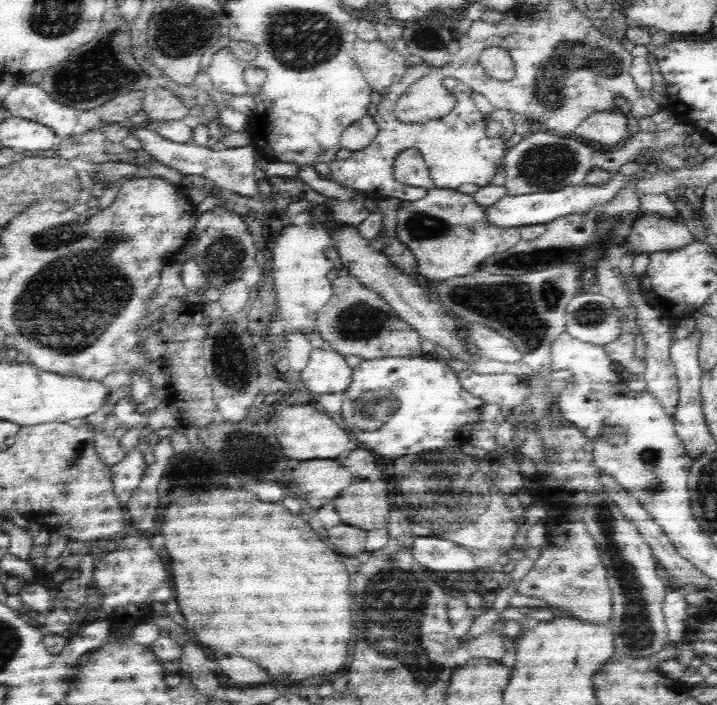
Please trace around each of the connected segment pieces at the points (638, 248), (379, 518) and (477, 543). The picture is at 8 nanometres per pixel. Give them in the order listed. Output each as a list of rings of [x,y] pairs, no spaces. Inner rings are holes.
[[[646,213],[632,226],[625,246],[635,255],[643,252],[649,255],[684,248],[695,240],[685,224]]]
[[[384,482],[350,484],[342,496],[334,500],[340,520],[362,530],[376,530],[388,526],[390,504]]]
[[[492,486],[492,488],[490,488],[490,504],[488,504],[486,512],[484,512],[474,524],[464,524],[464,528],[448,534],[448,540],[450,540],[450,542],[456,542],[458,546],[468,548],[478,568],[490,568],[490,566],[494,568],[496,560],[498,560],[501,555],[506,554],[510,548],[512,536],[514,536],[514,532],[518,530],[518,526],[516,526],[516,522],[514,522],[514,515],[510,513],[504,496],[500,496],[500,494],[505,493],[506,492],[498,492],[498,488]]]

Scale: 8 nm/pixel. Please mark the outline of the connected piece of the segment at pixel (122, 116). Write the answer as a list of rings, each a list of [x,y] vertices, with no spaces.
[[[130,91],[114,97],[99,108],[103,123],[119,123],[132,118],[142,108],[145,91]]]

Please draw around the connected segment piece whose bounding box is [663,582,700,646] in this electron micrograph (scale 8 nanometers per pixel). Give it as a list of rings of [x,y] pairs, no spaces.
[[[686,582],[686,584],[678,583],[678,588],[668,589],[666,593],[663,611],[665,612],[666,624],[668,624],[668,632],[670,632],[670,642],[674,642],[674,646],[678,646],[678,642],[682,642],[684,634],[686,634],[688,619],[686,595],[698,590],[700,588],[697,584]]]

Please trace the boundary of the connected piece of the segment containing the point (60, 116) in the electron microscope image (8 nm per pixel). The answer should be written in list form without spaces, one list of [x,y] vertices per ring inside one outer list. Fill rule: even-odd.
[[[18,84],[13,86],[3,100],[5,116],[22,117],[38,121],[53,130],[61,141],[71,139],[75,134],[78,109],[56,102],[36,85]]]

